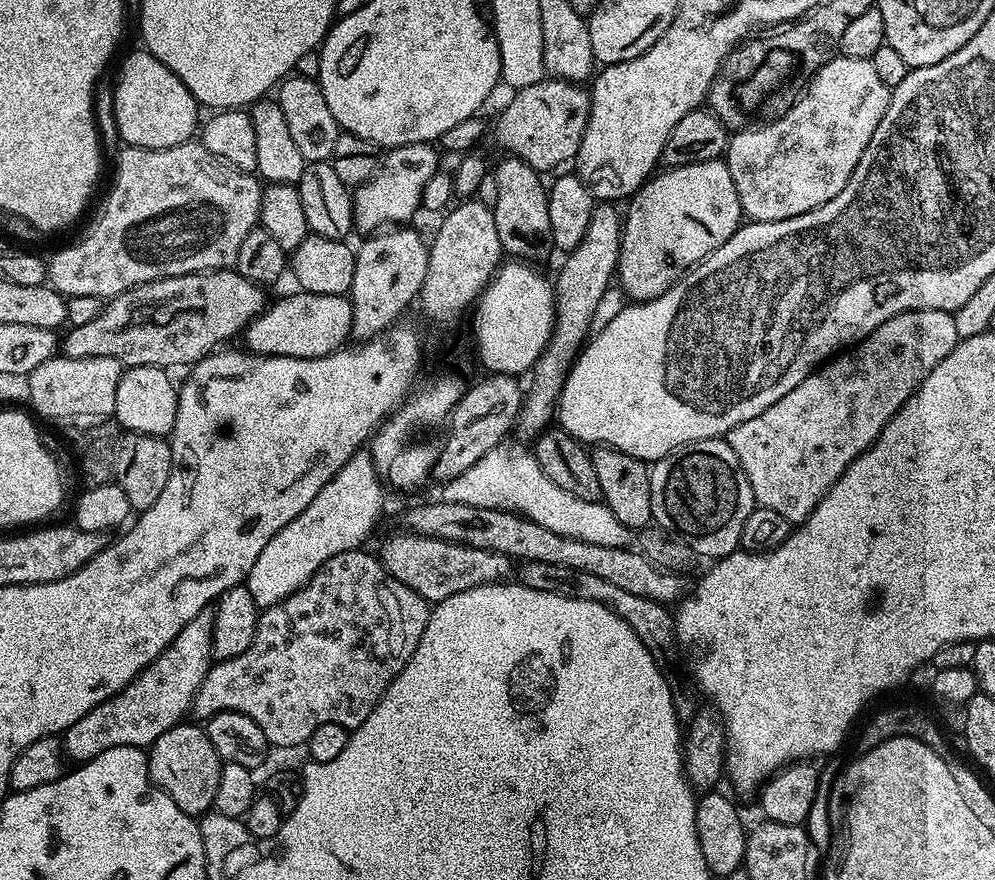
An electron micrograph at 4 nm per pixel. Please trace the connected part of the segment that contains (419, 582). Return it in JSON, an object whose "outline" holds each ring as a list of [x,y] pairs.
{"outline":[[[407,530],[401,531],[401,536],[392,536],[384,544],[384,549],[378,552],[380,563],[384,565],[392,577],[402,586],[410,586],[423,600],[429,602],[439,602],[446,598],[454,598],[454,594],[462,594],[471,588],[477,588],[483,584],[495,584],[507,574],[511,568],[514,568],[513,561],[509,557],[475,548],[469,544],[455,544],[449,540],[439,540],[433,536],[419,536],[417,532]]]}

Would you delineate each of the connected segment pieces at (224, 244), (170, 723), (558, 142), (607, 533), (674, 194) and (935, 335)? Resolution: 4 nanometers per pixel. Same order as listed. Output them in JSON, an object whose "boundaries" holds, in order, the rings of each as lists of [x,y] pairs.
{"boundaries":[[[[195,139],[169,148],[124,146],[121,149],[116,160],[116,181],[108,192],[100,220],[93,222],[92,229],[77,244],[54,253],[52,260],[50,256],[47,261],[51,287],[65,298],[82,294],[111,298],[167,276],[232,268],[246,234],[260,222],[261,181],[253,173],[230,166],[218,154],[210,154]]],[[[204,608],[186,626],[182,626],[182,634],[150,662],[139,674],[118,693],[102,702],[97,708],[91,708],[74,726],[62,733],[64,755],[69,761],[83,762],[94,759],[102,750],[110,750],[114,746],[130,746],[147,749],[166,730],[181,723],[189,715],[192,700],[198,694],[208,671],[212,669],[213,609]]],[[[545,78],[534,82],[534,86],[515,89],[511,93],[512,101],[500,112],[500,121],[496,124],[496,140],[509,156],[525,160],[534,171],[547,174],[551,168],[560,168],[564,163],[575,161],[584,131],[588,125],[588,115],[592,105],[589,89],[583,83],[571,80]]],[[[512,438],[501,440],[498,446],[492,447],[474,462],[473,466],[467,467],[462,474],[449,479],[446,486],[440,492],[440,498],[446,502],[460,502],[462,505],[478,506],[479,509],[502,509],[506,512],[514,512],[525,516],[538,525],[546,527],[554,533],[562,534],[564,537],[576,537],[579,541],[590,542],[598,546],[614,546],[625,548],[631,545],[631,529],[622,525],[618,518],[614,517],[603,501],[594,501],[578,498],[576,494],[562,489],[546,477],[545,471],[539,466],[535,455],[528,451]]],[[[723,159],[711,160],[710,162],[694,162],[690,166],[678,166],[677,168],[665,167],[663,170],[657,171],[648,177],[645,184],[627,201],[626,207],[628,207],[628,212],[626,208],[622,216],[622,231],[620,233],[618,284],[620,280],[625,294],[629,296],[627,299],[632,302],[643,302],[658,298],[671,284],[675,284],[689,268],[695,268],[711,252],[718,250],[718,246],[722,246],[722,242],[729,240],[740,229],[742,223],[742,209],[740,207],[740,199],[738,198],[738,190],[734,190],[734,178],[730,178],[730,170]]],[[[910,310],[894,314],[847,354],[837,355],[798,382],[774,406],[731,428],[728,445],[738,454],[757,505],[782,514],[788,524],[803,524],[830,486],[875,442],[886,422],[898,414],[926,374],[959,340],[956,317],[951,312]]]]}

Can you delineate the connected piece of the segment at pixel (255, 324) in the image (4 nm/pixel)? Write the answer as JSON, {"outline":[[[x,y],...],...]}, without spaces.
{"outline":[[[296,290],[293,296],[284,296],[267,305],[255,316],[242,333],[243,347],[257,356],[289,356],[316,358],[345,347],[352,336],[352,301],[347,295],[314,294]]]}

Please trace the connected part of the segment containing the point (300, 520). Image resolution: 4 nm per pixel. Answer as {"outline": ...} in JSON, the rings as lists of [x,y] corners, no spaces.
{"outline":[[[371,451],[356,452],[350,462],[346,462],[346,466],[342,466],[342,470],[338,470],[322,490],[318,490],[318,498],[314,498],[302,514],[298,514],[294,522],[282,526],[282,530],[266,542],[262,554],[258,554],[254,566],[250,566],[246,587],[257,609],[269,608],[304,588],[330,558],[360,548],[384,508],[383,486],[375,472]]]}

